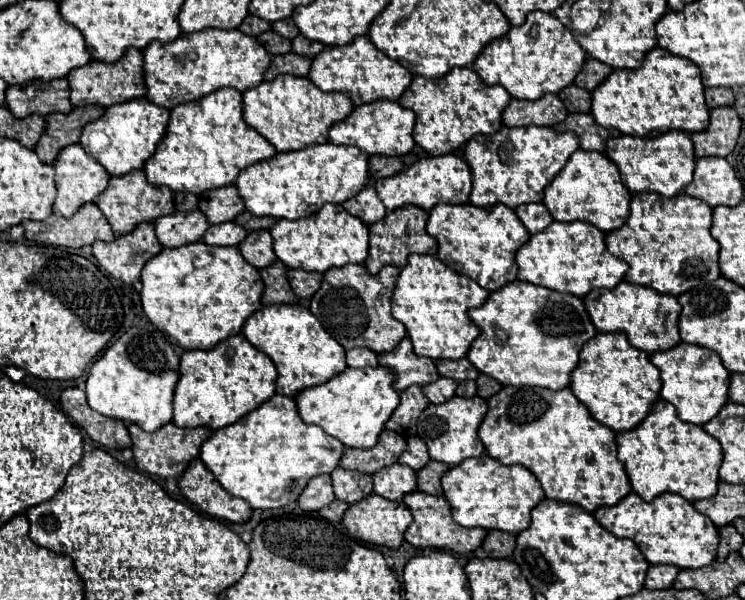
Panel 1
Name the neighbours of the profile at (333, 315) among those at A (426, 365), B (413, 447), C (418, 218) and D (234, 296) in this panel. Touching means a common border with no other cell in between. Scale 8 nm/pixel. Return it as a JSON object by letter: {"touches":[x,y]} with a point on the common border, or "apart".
{"A":{"touches":[391,348]},"B":"apart","C":{"touches":[380,269]},"D":"apart"}

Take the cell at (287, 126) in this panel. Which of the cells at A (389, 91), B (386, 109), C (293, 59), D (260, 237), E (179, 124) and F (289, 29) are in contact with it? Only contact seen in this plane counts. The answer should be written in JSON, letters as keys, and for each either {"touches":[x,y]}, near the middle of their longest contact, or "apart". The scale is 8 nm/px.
{"A":{"touches":[330,92]},"B":{"touches":[337,122]},"C":{"touches":[294,74]},"D":"apart","E":{"touches":[254,128]},"F":"apart"}

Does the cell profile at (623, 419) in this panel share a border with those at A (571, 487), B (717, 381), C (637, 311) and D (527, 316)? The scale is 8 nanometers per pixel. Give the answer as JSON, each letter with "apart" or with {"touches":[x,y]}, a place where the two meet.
{"A":{"touches":[589,410]},"B":{"touches":[659,375]},"C":{"touches":[627,339]},"D":{"touches":[578,357]}}

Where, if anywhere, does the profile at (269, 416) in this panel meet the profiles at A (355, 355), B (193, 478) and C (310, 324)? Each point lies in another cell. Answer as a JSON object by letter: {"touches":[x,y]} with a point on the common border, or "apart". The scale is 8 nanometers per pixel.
{"A":"apart","B":{"touches":[222,485]},"C":{"touches":[284,395]}}

